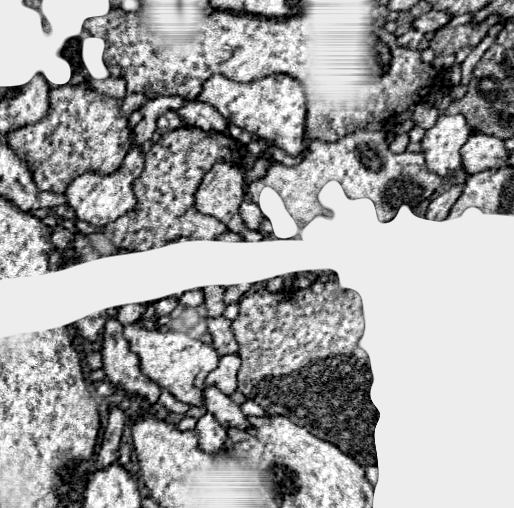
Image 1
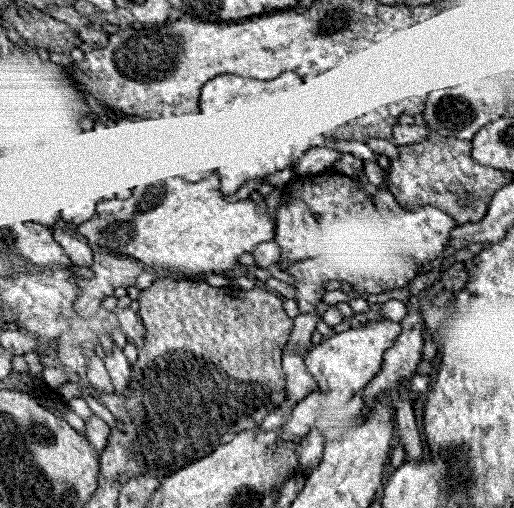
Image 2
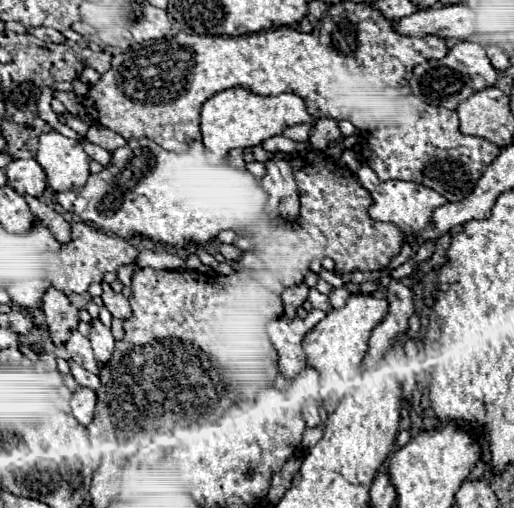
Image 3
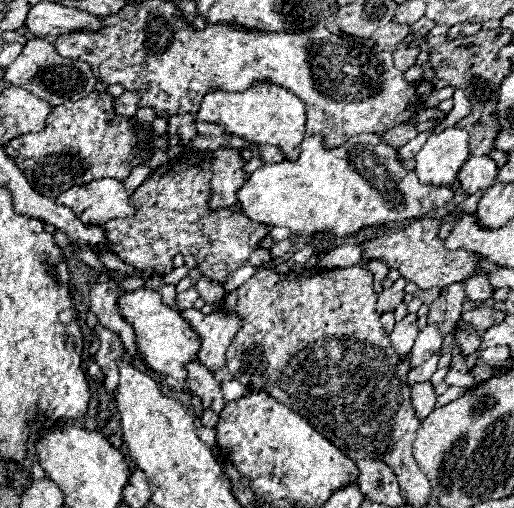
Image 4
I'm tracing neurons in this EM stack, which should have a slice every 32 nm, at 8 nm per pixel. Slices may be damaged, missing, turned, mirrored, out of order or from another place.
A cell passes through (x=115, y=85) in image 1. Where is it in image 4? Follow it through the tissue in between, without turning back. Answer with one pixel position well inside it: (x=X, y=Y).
(x=126, y=105)

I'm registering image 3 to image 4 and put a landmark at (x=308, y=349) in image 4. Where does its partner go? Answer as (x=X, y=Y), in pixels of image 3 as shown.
(x=197, y=351)

